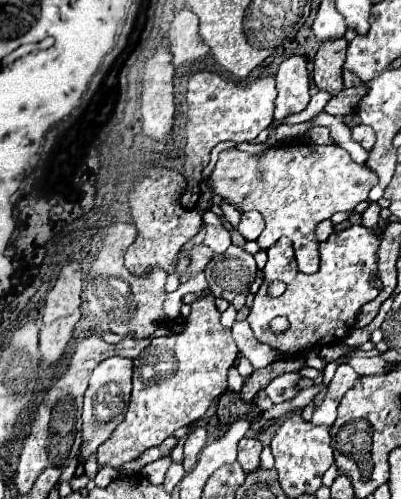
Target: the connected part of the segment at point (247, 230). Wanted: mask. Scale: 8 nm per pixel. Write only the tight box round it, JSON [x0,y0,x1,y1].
[237,212,265,240]

